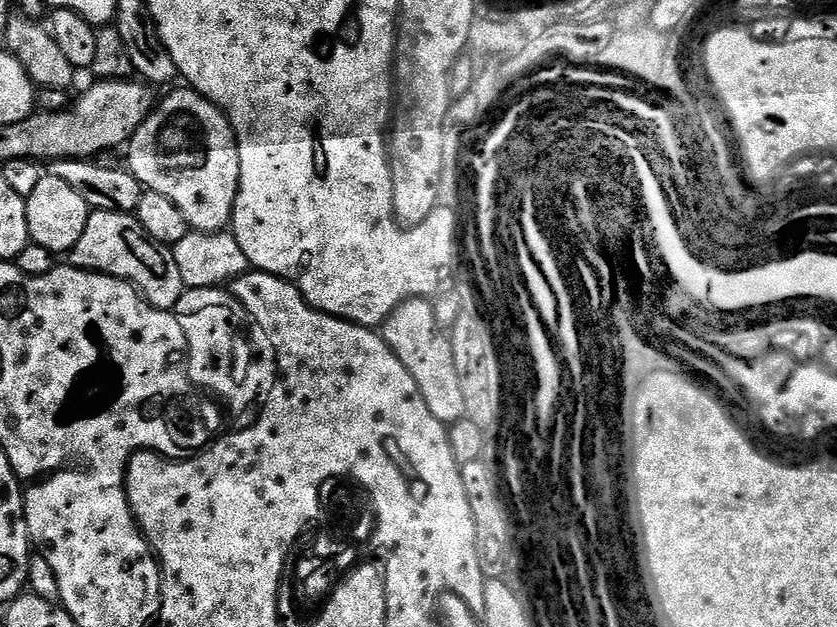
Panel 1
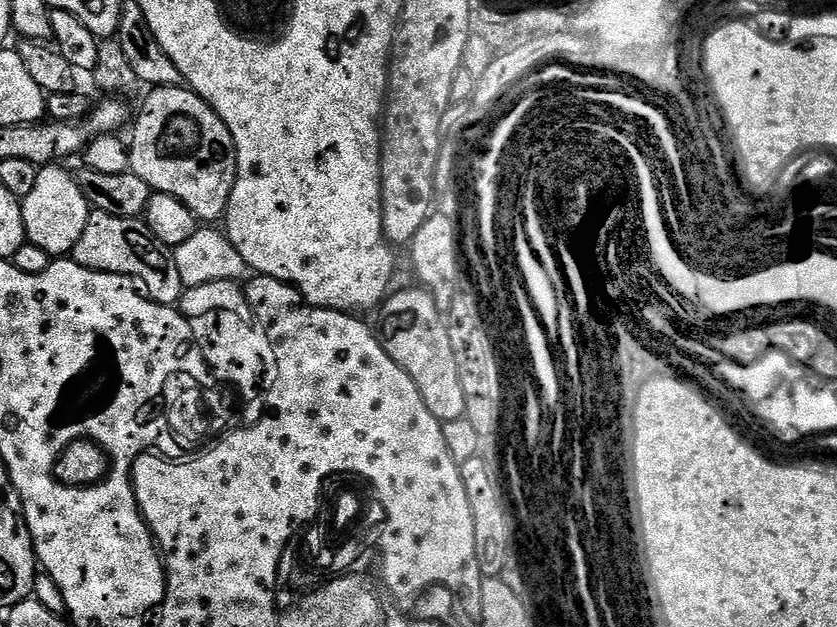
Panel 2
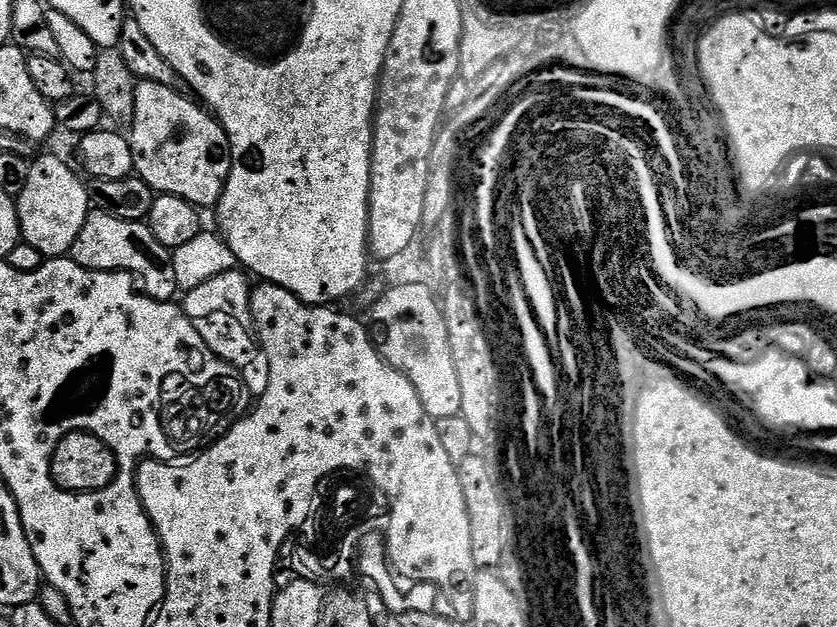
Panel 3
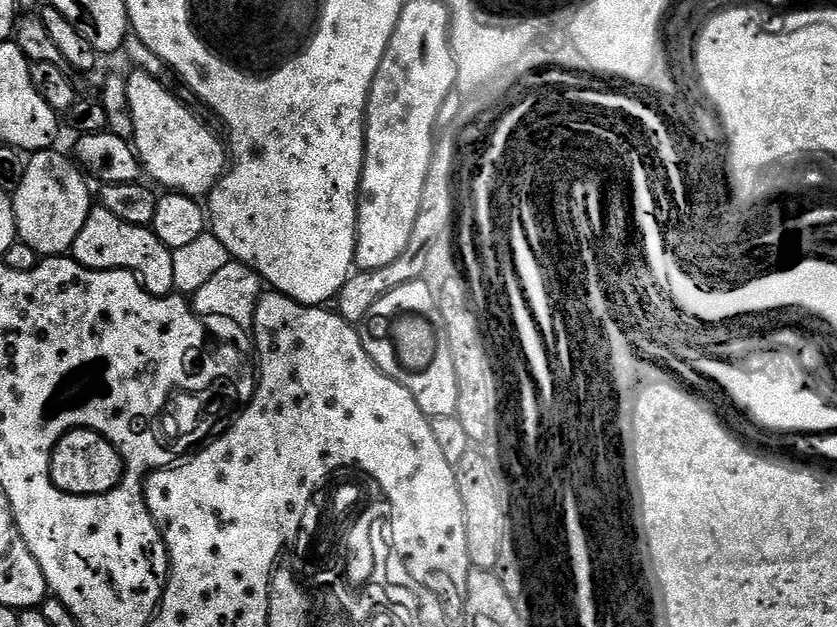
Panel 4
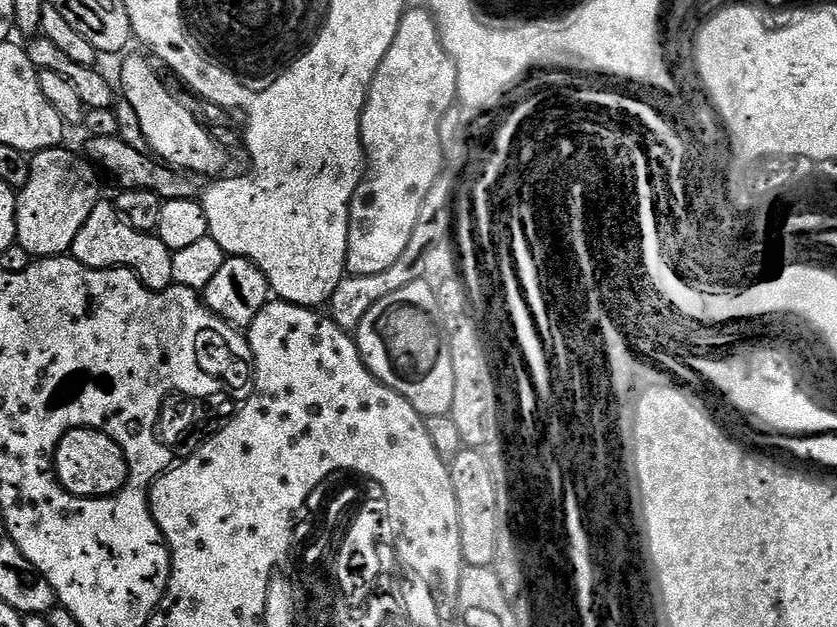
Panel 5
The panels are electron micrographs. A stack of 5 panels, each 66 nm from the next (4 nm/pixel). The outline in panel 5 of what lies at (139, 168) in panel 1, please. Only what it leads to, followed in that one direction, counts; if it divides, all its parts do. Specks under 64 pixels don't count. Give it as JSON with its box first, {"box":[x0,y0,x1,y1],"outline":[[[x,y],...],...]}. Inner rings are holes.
{"box":[118,56,225,178],"outline":[[[127,56],[123,57],[125,60],[120,68],[118,88],[119,91],[120,88],[124,91],[121,92],[123,99],[130,102],[134,114],[138,114],[138,122],[142,126],[142,134],[146,134],[149,149],[165,165],[173,169],[185,168],[188,172],[208,176],[204,178],[219,177],[223,173],[220,171],[224,168],[225,149],[216,143],[215,135],[198,126],[198,122],[194,122],[192,115],[181,104],[174,102],[174,98],[170,98],[166,86],[158,82],[154,70],[150,70],[145,57]]]}

